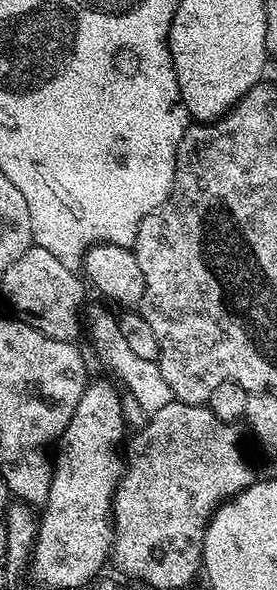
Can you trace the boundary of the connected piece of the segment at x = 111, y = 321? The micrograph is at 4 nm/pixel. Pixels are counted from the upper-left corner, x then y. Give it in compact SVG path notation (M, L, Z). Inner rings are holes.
M88 303L84 309L85 330L89 332L92 348L100 360L116 375L113 375L125 388L129 388L132 401L144 408L164 406L176 401L171 385L166 383L158 361L144 360L136 355L122 337L118 317L104 303Z

